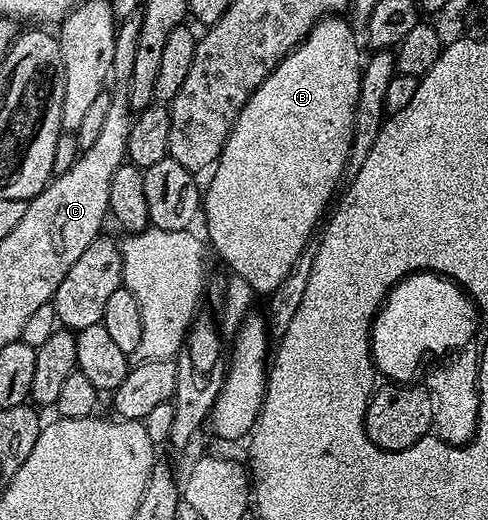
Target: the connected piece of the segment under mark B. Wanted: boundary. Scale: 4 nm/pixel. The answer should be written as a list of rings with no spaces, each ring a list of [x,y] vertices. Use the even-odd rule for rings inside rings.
[[[339,16],[324,18],[321,22],[316,22],[315,26],[307,34],[307,39],[300,46],[289,51],[277,64],[277,68],[264,80],[253,92],[253,96],[241,108],[237,120],[233,124],[231,134],[227,137],[227,143],[222,152],[219,153],[219,161],[214,167],[215,175],[211,178],[211,183],[205,186],[205,193],[201,198],[201,214],[205,219],[207,217],[206,241],[223,257],[223,262],[232,271],[234,277],[245,280],[251,285],[252,291],[263,293],[263,296],[270,295],[281,284],[289,272],[297,264],[303,249],[312,241],[311,233],[320,225],[324,217],[323,209],[327,205],[332,205],[331,197],[335,194],[335,189],[339,186],[339,181],[345,178],[347,168],[347,157],[351,155],[351,141],[353,140],[353,112],[357,104],[357,96],[361,88],[361,58],[359,62],[359,46],[355,43],[356,31],[350,21],[344,20]]]

